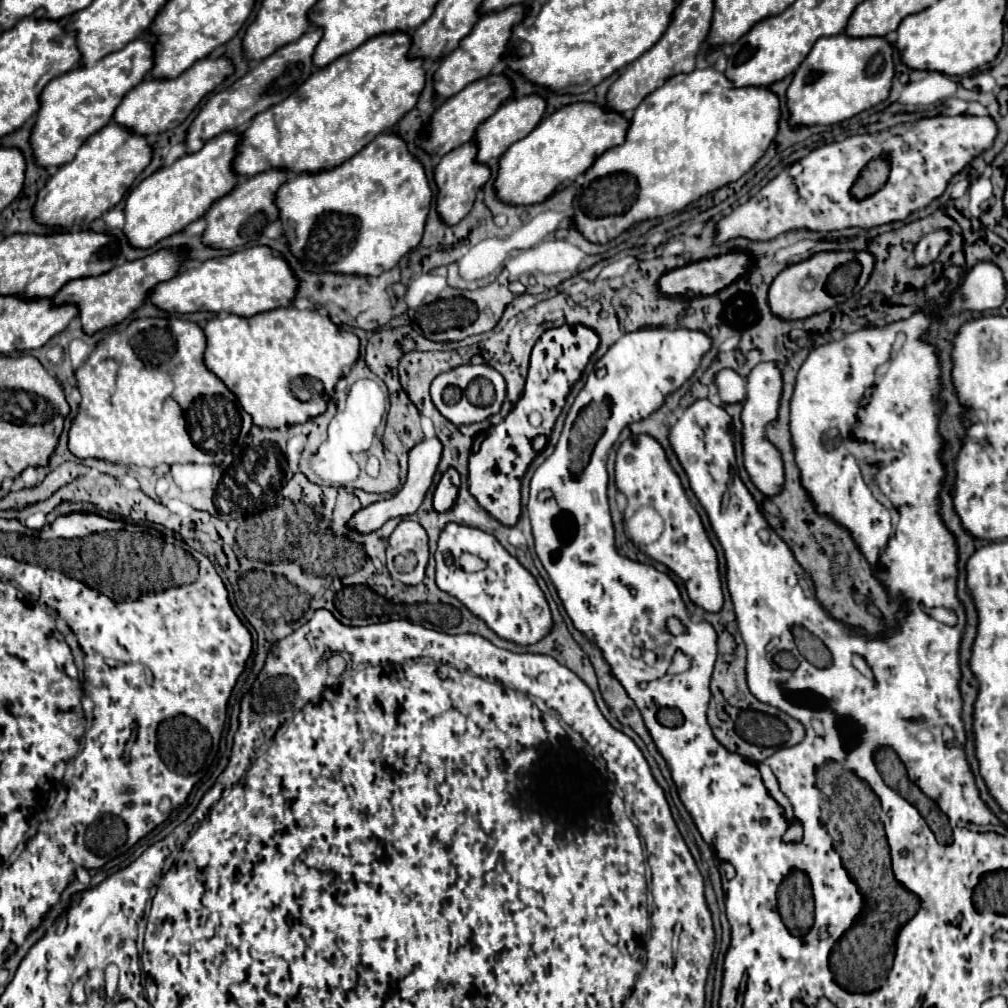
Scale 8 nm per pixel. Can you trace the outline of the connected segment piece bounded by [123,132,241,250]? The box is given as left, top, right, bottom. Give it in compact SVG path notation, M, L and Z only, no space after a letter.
M225 132L209 140L199 152L185 154L169 168L157 170L145 178L125 200L125 226L123 232L133 248L151 248L159 240L181 232L187 224L203 218L209 206L227 196L235 184L237 176L233 172L235 146L241 140L237 132Z

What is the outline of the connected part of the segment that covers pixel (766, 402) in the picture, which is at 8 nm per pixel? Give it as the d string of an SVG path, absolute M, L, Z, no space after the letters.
M759 362L745 378L747 382L747 396L743 400L743 458L745 468L755 482L755 486L767 494L774 496L779 493L784 484L784 466L781 454L771 442L765 440L765 426L775 420L778 415L779 401L783 392L781 370L777 362Z

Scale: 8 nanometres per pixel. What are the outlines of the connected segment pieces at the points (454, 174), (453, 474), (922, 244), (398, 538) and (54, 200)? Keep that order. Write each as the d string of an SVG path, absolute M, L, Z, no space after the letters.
M467 142L467 144L459 146L459 148L455 148L453 152L445 154L441 158L441 162L437 164L435 172L433 172L433 180L437 184L437 214L449 226L461 222L469 214L469 210L471 210L471 206L475 202L477 192L481 190L481 186L491 176L489 168L485 164L475 162L475 154L477 154L475 142Z
M449 468L439 484L437 484L437 490L435 490L435 496L433 496L433 508L437 512L447 512L449 508L453 508L455 500L457 500L457 492L459 492L459 472L455 468Z
M935 230L935 232L929 232L927 236L923 236L915 248L915 260L919 266L925 266L929 262L933 262L941 248L949 242L949 230Z
M401 520L393 530L387 548L387 568L391 576L403 584L415 586L425 576L429 558L427 532L419 522Z
M115 122L107 124L85 140L85 144L77 150L77 156L59 168L61 172L57 170L47 180L31 210L33 220L49 228L71 228L75 222L89 224L121 202L127 188L131 188L141 170L151 162L151 156L151 146L143 136L131 134Z

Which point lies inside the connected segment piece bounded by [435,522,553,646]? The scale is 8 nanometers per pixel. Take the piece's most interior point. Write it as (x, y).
(505, 595)

